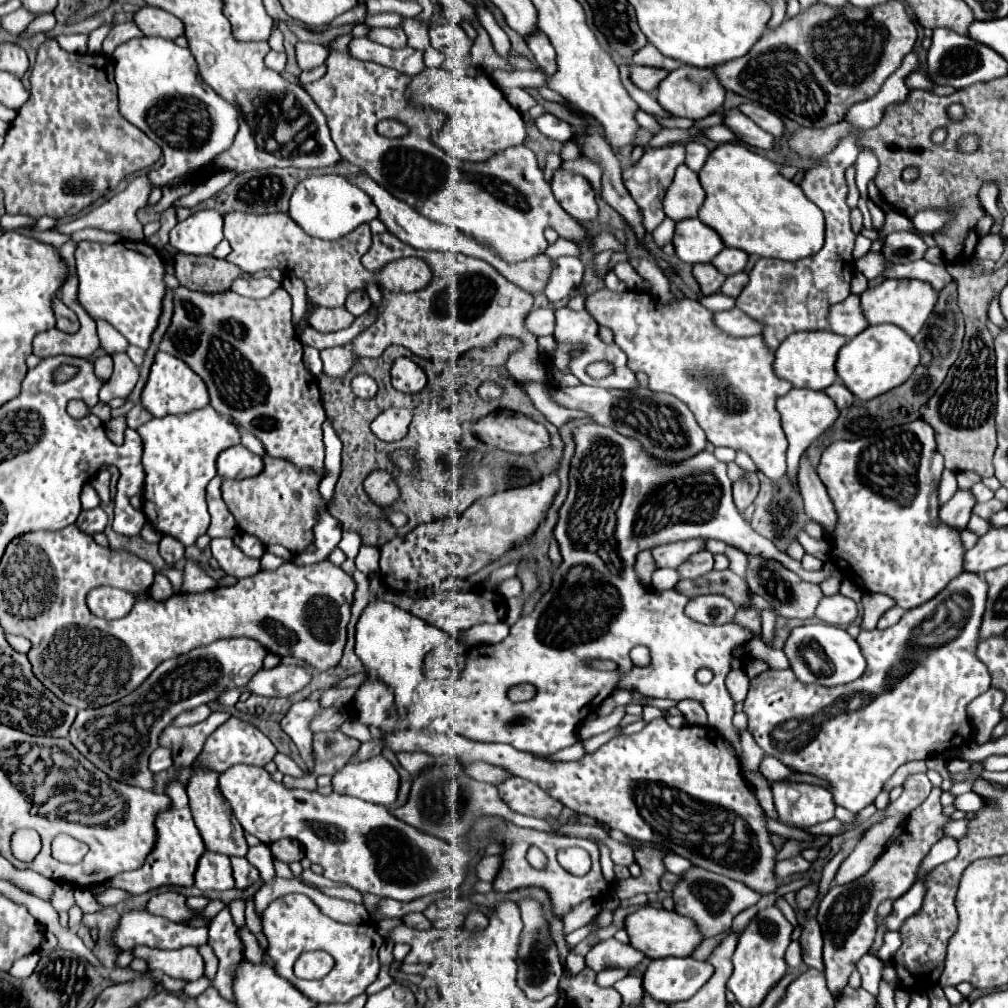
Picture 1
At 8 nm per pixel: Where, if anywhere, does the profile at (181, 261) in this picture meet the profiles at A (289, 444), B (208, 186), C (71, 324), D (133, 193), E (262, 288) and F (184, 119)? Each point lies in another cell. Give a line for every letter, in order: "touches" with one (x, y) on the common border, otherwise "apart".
A: touches (202, 291)
B: apart
C: apart
D: apart
E: touches (233, 280)
F: apart

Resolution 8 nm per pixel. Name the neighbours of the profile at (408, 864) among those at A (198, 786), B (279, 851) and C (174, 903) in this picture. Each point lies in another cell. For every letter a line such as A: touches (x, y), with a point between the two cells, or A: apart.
A: touches (229, 804)
B: touches (291, 839)
C: apart

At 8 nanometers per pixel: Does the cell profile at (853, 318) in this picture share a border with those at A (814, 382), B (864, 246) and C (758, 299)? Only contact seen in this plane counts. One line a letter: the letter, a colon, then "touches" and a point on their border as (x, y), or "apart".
A: touches (838, 334)
B: apart
C: touches (834, 305)

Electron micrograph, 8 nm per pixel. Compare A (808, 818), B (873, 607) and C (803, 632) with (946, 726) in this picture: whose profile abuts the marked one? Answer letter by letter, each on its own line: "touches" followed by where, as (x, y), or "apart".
A: touches (833, 797)
B: touches (869, 628)
C: touches (839, 684)

